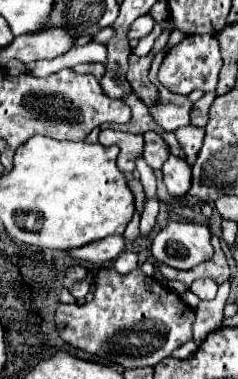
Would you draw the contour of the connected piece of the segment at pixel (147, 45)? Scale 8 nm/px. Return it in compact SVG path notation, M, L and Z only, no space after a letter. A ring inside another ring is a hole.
M157 24L155 26L155 30L151 32L151 34L147 34L145 38L141 38L139 42L137 42L137 46L133 46L133 54L137 54L137 56L147 56L151 50L153 50L153 44L155 44L155 40L157 40L157 36L161 34L161 30L163 30L163 26L161 24Z

